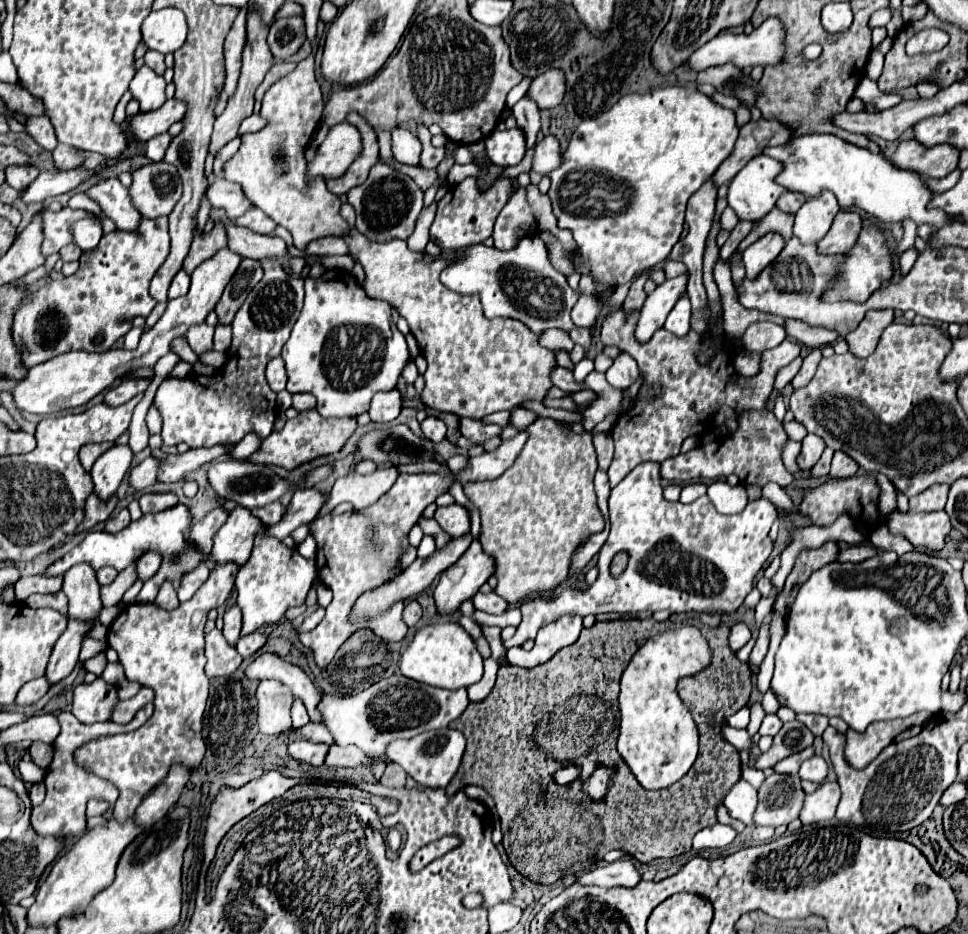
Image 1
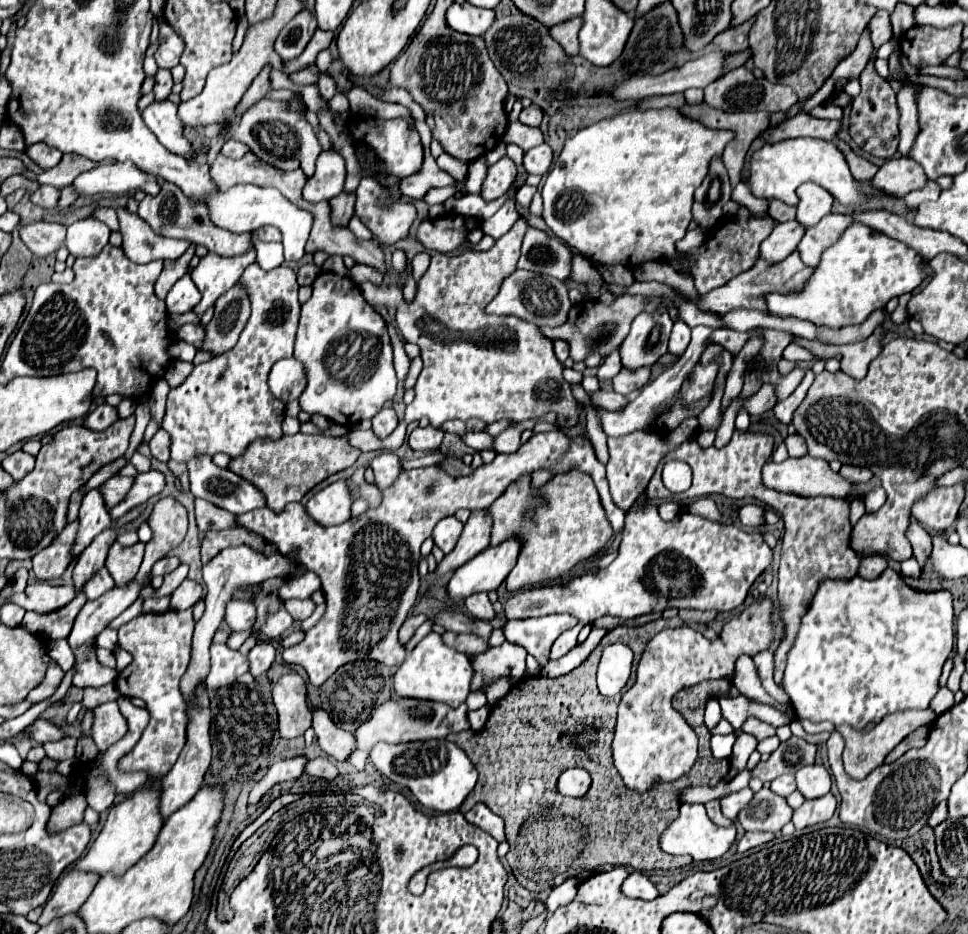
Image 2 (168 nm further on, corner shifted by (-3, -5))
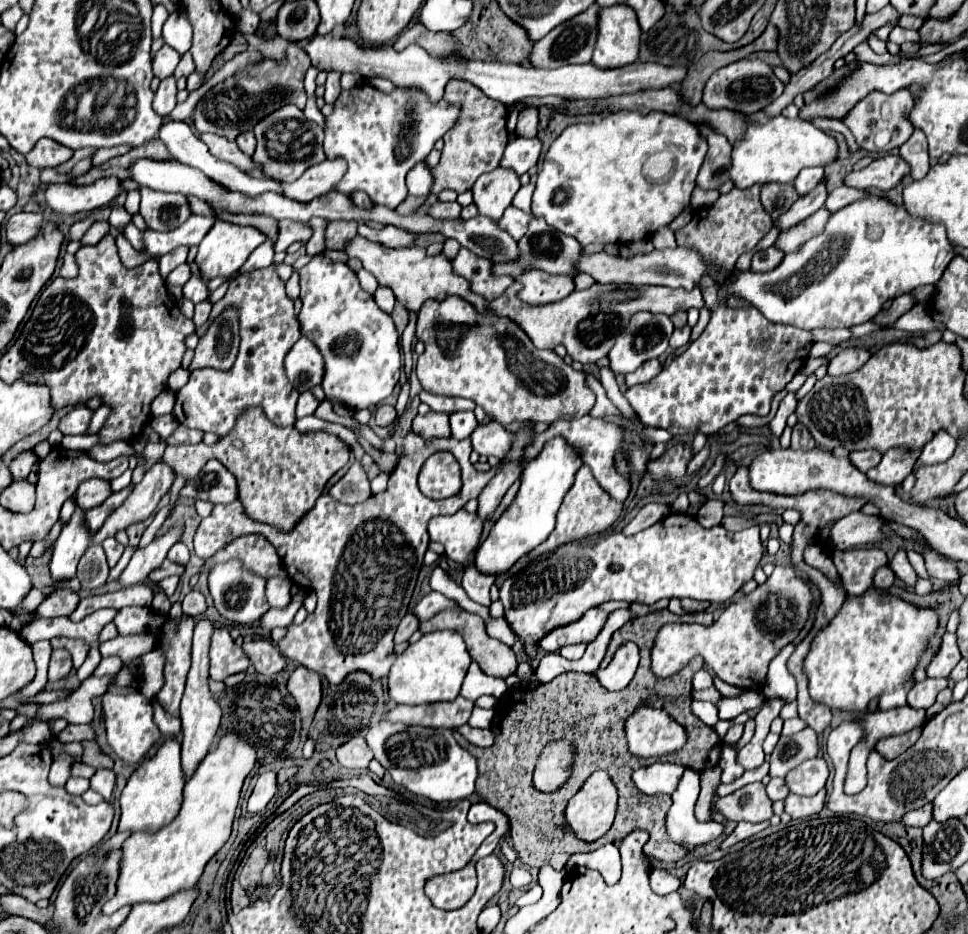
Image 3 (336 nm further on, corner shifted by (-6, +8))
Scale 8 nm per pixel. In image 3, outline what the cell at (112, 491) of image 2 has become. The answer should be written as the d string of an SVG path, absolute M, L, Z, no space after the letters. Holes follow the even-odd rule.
M99 479L83 481L83 485L79 485L79 489L75 491L77 505L83 509L93 509L101 505L109 495L111 495L111 483Z

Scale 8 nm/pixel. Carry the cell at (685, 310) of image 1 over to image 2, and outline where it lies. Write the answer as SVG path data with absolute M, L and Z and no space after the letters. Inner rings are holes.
M680 320L674 324L672 334L670 334L670 344L668 344L668 352L674 356L684 354L684 350L688 348L690 342L690 328Z

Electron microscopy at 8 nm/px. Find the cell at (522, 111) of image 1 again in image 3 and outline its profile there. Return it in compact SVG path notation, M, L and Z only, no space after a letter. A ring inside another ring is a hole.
M509 205L509 209L503 213L503 217L497 221L497 225L503 227L503 231L507 231L511 237L515 237L519 241L527 231L529 217L521 209Z

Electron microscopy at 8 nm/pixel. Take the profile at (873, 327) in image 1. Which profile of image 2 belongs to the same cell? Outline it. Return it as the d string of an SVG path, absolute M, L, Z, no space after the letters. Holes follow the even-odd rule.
M884 328L876 330L872 338L840 346L840 370L856 380L864 378L870 362L882 352L882 336Z

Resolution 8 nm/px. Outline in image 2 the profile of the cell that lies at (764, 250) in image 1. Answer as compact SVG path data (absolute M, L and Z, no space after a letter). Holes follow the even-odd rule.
M798 220L776 224L772 234L762 242L760 258L766 262L782 262L786 256L790 256L796 250L804 232L806 228Z

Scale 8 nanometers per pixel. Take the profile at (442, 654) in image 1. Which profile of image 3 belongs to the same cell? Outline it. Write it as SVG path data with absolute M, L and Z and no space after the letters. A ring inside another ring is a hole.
M431 631L425 633L417 643L409 645L393 663L389 671L389 699L393 703L435 703L435 701L453 701L459 695L463 677L471 665L471 655L465 649L463 637L453 631Z

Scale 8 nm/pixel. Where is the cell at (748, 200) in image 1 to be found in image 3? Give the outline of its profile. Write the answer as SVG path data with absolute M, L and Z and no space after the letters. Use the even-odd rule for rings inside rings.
M696 186L691 196L691 207L697 209L698 207L701 208L712 205L719 196L720 193L717 190L705 191Z

